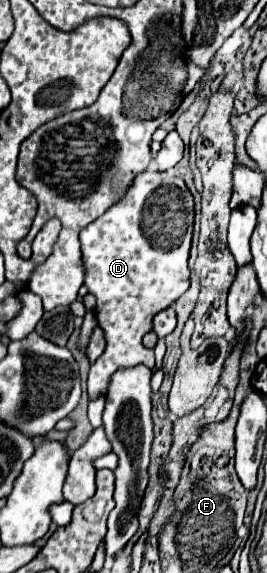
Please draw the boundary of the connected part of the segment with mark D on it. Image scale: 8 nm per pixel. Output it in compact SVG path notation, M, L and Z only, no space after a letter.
M143 171L133 181L131 191L127 191L123 201L113 205L107 213L97 217L81 231L81 249L87 269L85 285L89 293L97 297L95 317L99 319L99 327L105 333L105 351L91 365L89 371L89 381L87 381L89 401L107 395L109 379L117 369L139 365L141 359L137 359L137 355L153 355L151 349L145 349L141 345L143 335L153 329L153 317L159 311L171 307L189 289L191 271L187 267L187 261L189 261L189 249L193 237L193 217L195 217L193 195L181 177L171 173L159 173L159 171L157 173Z

